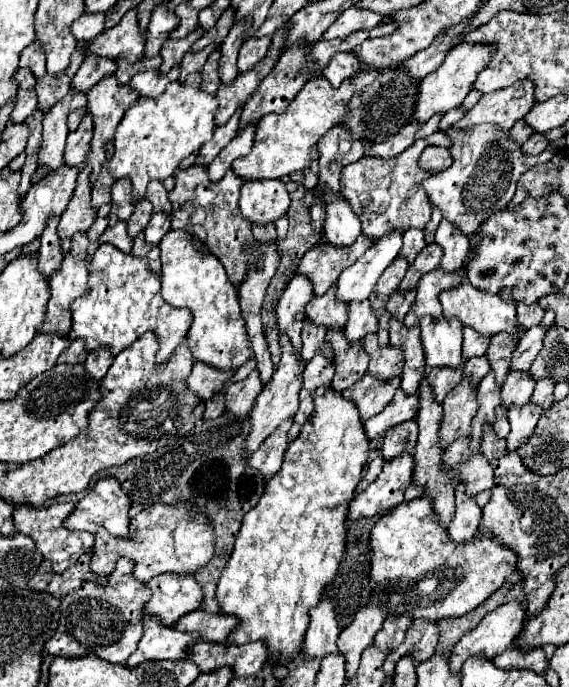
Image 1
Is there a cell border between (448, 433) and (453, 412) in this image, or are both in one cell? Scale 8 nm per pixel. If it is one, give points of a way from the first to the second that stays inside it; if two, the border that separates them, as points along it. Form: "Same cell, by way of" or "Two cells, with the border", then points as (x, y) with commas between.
Same cell, by way of (448, 423)

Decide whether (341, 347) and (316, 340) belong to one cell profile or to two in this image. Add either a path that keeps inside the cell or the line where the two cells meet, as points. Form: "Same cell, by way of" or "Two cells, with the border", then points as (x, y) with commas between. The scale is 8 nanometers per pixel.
Two cells, with the border (330, 329), (327, 332), (326, 339), (329, 341), (329, 346), (332, 346), (333, 349), (332, 357)

